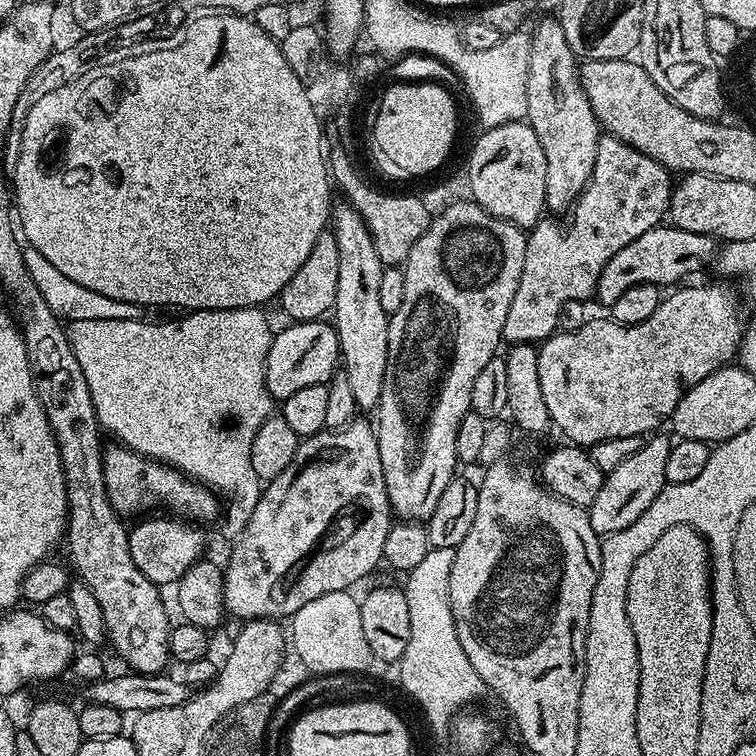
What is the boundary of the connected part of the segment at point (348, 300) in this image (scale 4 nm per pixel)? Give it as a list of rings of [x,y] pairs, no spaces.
[[[344,202],[331,213],[330,231],[338,242],[338,294],[334,309],[334,327],[340,343],[342,370],[350,381],[357,409],[379,409],[382,398],[382,382],[386,382],[386,362],[388,361],[388,321],[390,317],[380,305],[380,279],[386,265],[378,258],[378,250],[374,250],[374,238],[370,238],[370,230],[366,222],[354,210],[351,204]]]

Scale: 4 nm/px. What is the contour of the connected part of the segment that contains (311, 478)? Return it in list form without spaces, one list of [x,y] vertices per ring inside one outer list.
[[[363,418],[351,420],[342,428],[334,428],[316,433],[301,439],[296,455],[296,463],[291,464],[286,471],[278,474],[278,478],[267,481],[266,487],[261,491],[258,506],[254,514],[250,514],[250,522],[246,522],[244,532],[235,541],[232,553],[228,556],[228,564],[224,568],[224,607],[229,617],[237,616],[240,622],[250,620],[270,620],[273,618],[291,618],[295,612],[302,610],[306,602],[314,602],[314,598],[322,598],[322,594],[331,592],[343,593],[344,588],[359,582],[363,576],[368,576],[376,567],[381,567],[386,546],[386,534],[394,523],[394,513],[388,495],[386,494],[386,478],[382,474],[382,458],[378,450],[378,438],[375,427],[367,424]]]

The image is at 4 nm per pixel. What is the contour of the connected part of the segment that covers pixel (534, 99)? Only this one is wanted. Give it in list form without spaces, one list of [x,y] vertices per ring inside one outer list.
[[[559,19],[544,20],[536,29],[531,29],[530,70],[526,74],[526,123],[538,134],[542,154],[546,154],[546,198],[547,211],[567,213],[579,200],[590,182],[594,170],[594,158],[598,158],[598,142],[602,129],[586,94],[582,90],[578,58],[566,42]]]

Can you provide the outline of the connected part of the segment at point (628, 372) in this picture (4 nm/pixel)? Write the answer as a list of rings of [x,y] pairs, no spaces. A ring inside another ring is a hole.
[[[696,284],[693,288],[680,286],[661,299],[658,310],[646,322],[620,324],[618,321],[592,320],[573,332],[557,331],[538,348],[538,379],[543,401],[549,410],[551,423],[576,446],[591,446],[606,442],[606,438],[647,437],[655,433],[660,423],[671,417],[674,406],[716,369],[740,351],[744,337],[746,315],[740,309],[742,300],[735,291],[720,284]]]

